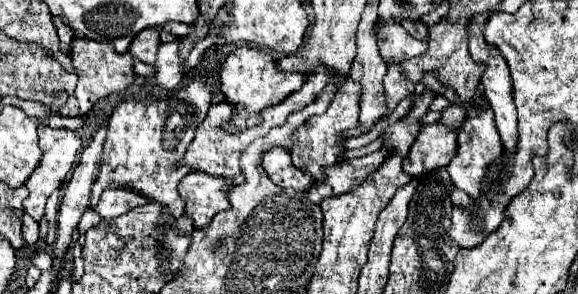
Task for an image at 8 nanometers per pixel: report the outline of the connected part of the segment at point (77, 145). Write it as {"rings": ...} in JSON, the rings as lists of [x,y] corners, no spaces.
{"rings":[[[39,119],[39,121],[38,137],[40,137],[40,149],[42,149],[44,155],[42,155],[42,161],[40,161],[38,169],[34,169],[34,173],[32,173],[30,179],[26,181],[26,189],[30,191],[30,195],[28,195],[28,199],[24,201],[24,211],[26,211],[32,219],[36,219],[36,221],[40,221],[40,219],[44,217],[46,199],[48,199],[50,193],[66,179],[68,171],[72,169],[72,165],[74,165],[74,161],[76,161],[78,151],[82,149],[82,139],[80,139],[76,133],[72,133],[72,131],[68,131],[68,129],[52,129],[52,127],[48,127],[45,119]]]}

